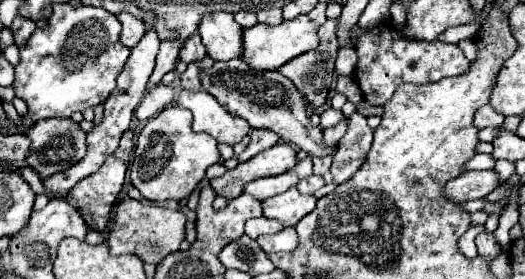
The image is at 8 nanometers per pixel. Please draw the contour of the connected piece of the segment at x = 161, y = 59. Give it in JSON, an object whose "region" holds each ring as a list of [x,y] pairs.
{"region":[[[166,40],[166,42],[160,42],[160,52],[156,56],[156,68],[148,80],[148,88],[156,88],[162,80],[162,76],[170,70],[174,70],[174,64],[176,64],[176,58],[178,58],[178,50],[180,50],[180,42],[178,40]]]}

